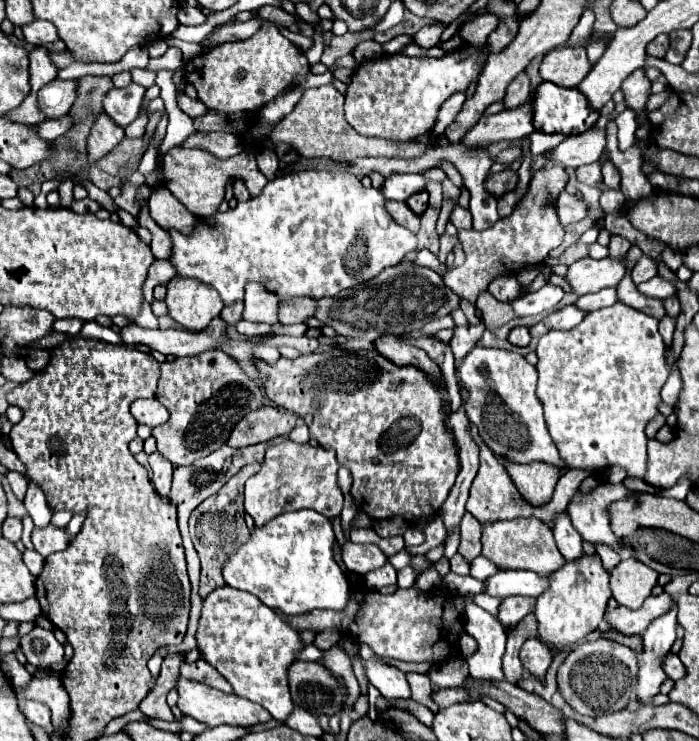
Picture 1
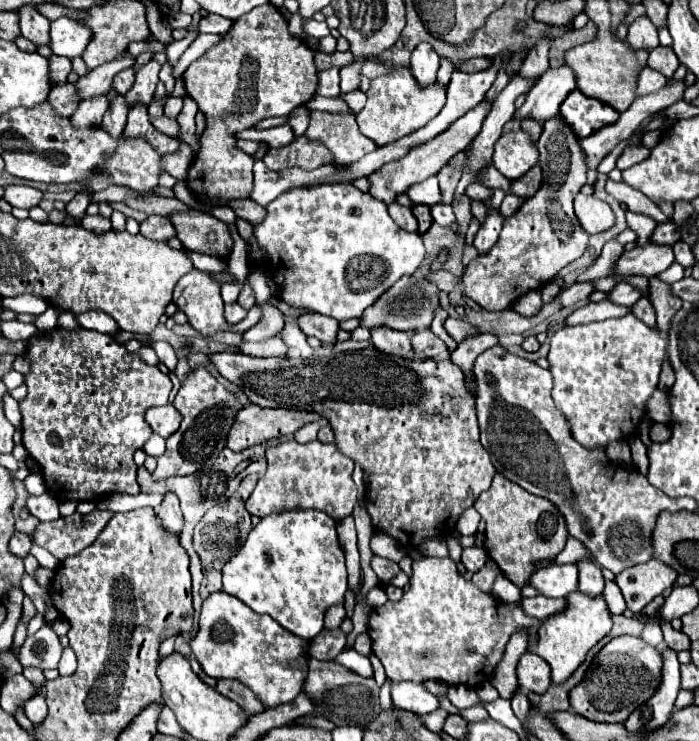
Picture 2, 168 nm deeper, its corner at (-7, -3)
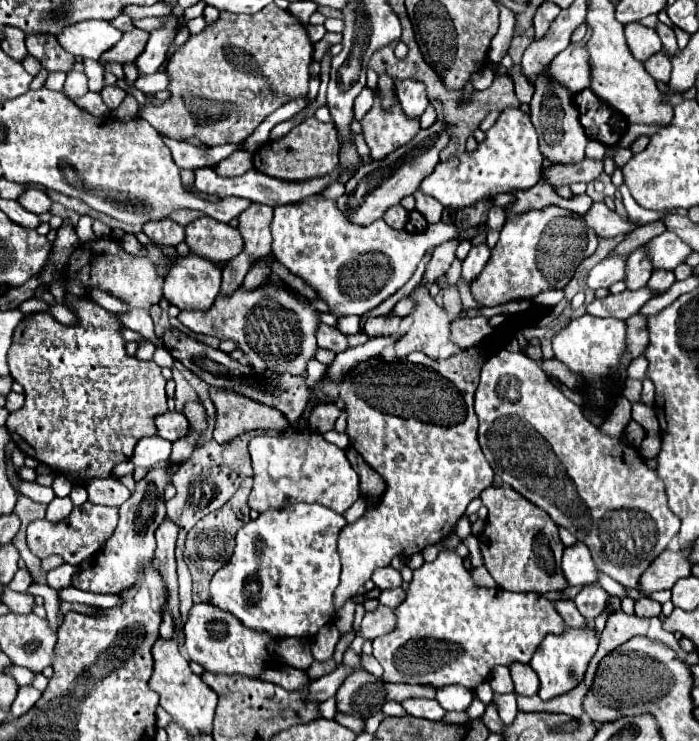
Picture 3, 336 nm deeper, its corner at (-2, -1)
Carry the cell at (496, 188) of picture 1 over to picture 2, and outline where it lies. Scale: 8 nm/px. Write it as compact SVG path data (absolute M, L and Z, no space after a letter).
M535 166L535 168L531 168L523 178L519 178L519 180L511 182L511 192L513 192L513 194L517 194L517 196L521 196L521 198L525 200L525 198L533 196L533 194L539 190L541 182L543 182L541 168L539 168L539 166Z

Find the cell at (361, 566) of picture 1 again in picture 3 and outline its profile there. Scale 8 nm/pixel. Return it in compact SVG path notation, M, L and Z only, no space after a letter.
M384 566L384 568L374 570L372 582L374 582L380 590L386 590L386 588L396 588L396 586L400 586L400 584L402 584L402 578L400 578L400 572L398 572L398 570L394 570L392 566Z

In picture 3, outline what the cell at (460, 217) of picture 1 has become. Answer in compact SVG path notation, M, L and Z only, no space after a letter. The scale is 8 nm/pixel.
M414 194L414 198L416 198L416 210L422 212L422 216L424 216L430 224L436 224L436 222L440 220L440 216L442 216L444 206L442 206L438 200L428 198L428 196L424 196L424 194Z

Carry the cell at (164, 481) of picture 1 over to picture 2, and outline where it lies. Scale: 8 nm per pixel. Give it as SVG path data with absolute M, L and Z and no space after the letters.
M171 492L165 494L163 504L157 508L157 518L161 520L163 528L175 536L183 530L183 514L179 510L179 498L173 496Z

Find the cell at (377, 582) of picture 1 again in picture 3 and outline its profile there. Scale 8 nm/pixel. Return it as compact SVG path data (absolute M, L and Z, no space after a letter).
M402 588L382 590L382 594L380 594L380 604L388 606L388 608L396 608L402 600L404 600L404 590Z

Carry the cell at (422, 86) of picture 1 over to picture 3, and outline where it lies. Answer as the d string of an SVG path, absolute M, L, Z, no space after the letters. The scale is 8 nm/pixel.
M374 90L374 106L360 120L362 136L370 146L370 156L382 160L386 154L404 146L420 130L420 118L408 118L398 98L390 108L382 108L382 96Z

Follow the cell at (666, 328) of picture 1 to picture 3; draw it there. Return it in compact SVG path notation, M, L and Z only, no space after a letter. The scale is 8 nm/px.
M654 270L652 276L650 276L650 280L648 280L648 286L650 286L652 292L664 294L664 292L670 290L670 286L674 282L676 282L676 278L674 278L674 274L670 270Z

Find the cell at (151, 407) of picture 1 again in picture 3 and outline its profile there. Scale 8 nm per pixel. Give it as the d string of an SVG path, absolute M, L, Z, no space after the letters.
M168 410L164 414L158 414L154 418L154 424L156 424L158 436L162 436L170 442L174 442L176 438L182 438L182 434L186 434L186 430L188 430L186 416L176 410Z

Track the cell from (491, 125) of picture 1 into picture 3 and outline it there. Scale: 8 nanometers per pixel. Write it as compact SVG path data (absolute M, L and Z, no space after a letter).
M568 46L564 52L560 52L548 68L548 78L554 82L560 82L566 90L576 94L578 90L588 88L590 84L590 66L588 66L588 54L582 46Z

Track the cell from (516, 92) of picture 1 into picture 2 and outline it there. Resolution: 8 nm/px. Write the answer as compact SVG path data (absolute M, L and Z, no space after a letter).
M545 36L541 38L525 56L525 62L523 62L523 68L521 68L521 76L523 78L529 78L533 76L533 80L541 78L541 74L549 68L549 48L551 48L551 38Z

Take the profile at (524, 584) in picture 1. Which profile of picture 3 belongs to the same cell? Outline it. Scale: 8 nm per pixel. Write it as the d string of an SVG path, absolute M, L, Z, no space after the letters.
M576 542L572 548L564 550L562 574L568 586L584 586L596 582L596 564L590 556L590 550L582 542Z

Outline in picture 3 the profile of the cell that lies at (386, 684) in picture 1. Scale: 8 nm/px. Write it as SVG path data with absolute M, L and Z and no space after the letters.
M406 698L402 700L402 708L416 716L416 718L426 718L426 720L442 720L446 710L438 704L438 700L428 700L428 698Z

